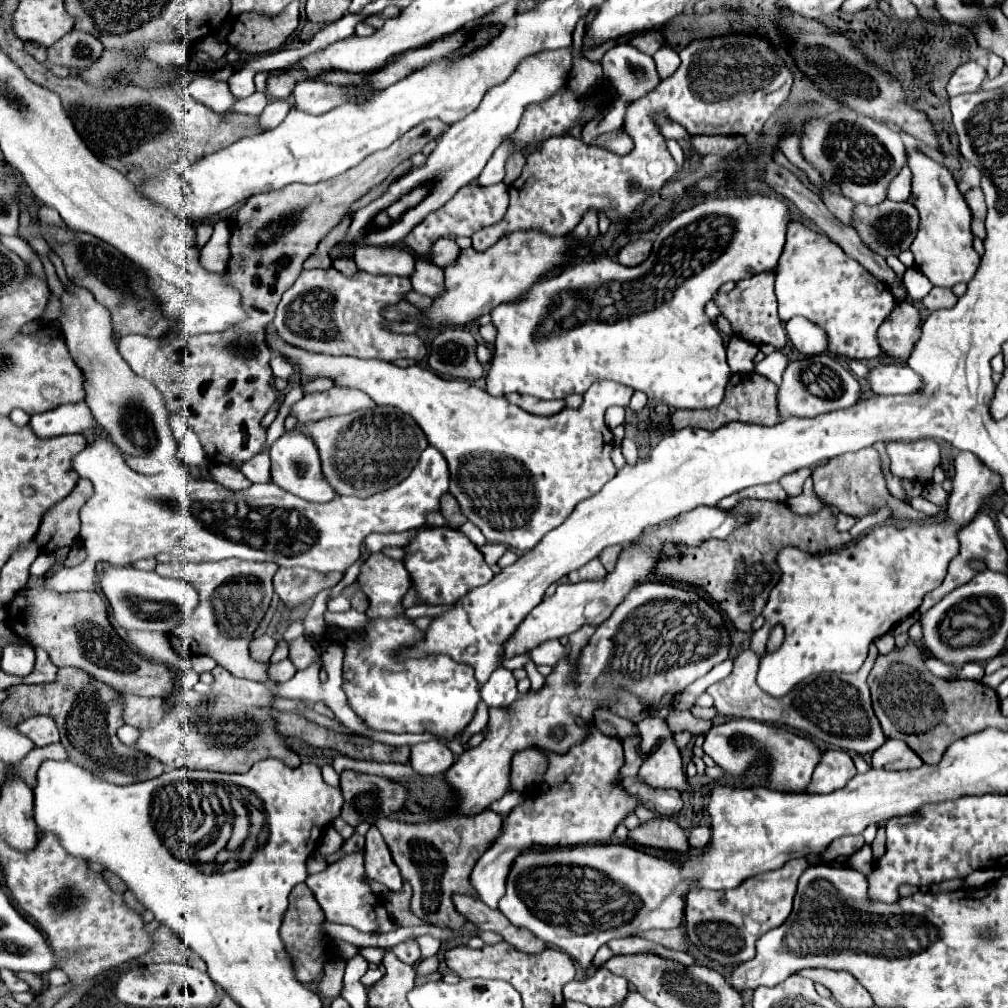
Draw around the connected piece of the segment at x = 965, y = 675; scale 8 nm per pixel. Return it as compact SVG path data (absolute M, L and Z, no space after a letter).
M969 663L959 671L959 679L981 679L981 677L983 677L983 665L979 663Z

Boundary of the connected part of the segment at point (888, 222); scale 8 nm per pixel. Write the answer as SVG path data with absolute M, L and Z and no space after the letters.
M885 199L883 203L869 207L869 205L855 205L855 215L853 215L853 227L859 231L861 239L865 245L869 245L875 253L889 257L889 255L899 255L901 251L909 249L909 245L915 239L919 225L919 213L911 203L895 203Z

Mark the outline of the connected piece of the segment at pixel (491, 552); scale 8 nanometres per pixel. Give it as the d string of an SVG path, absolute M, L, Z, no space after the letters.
M483 545L483 547L481 547L481 553L485 555L485 559L487 559L489 563L495 563L495 561L505 553L505 549L507 549L507 547L503 547L503 545Z

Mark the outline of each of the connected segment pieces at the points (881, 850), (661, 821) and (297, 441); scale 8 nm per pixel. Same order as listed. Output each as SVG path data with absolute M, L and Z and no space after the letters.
M879 826L876 837L871 845L874 858L878 859L885 853L886 833L885 827Z
M657 817L655 821L643 823L635 831L631 831L629 837L635 843L645 845L645 847L673 851L673 853L689 853L689 841L685 833L675 821L667 817Z
M283 433L275 441L275 445L271 449L271 483L279 485L281 489L285 489L305 501L313 501L313 503L325 503L337 495L321 473L321 461L319 461L315 443L305 435Z

